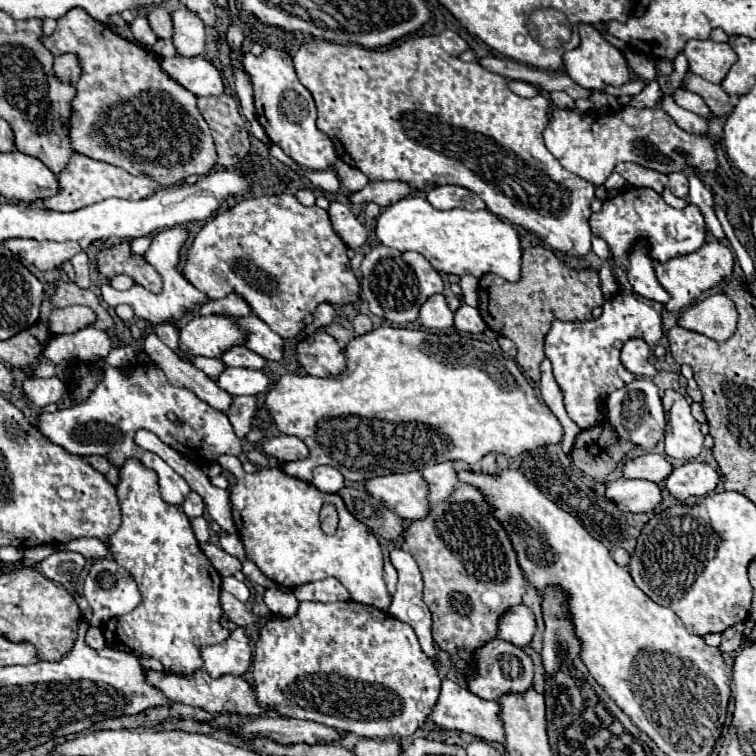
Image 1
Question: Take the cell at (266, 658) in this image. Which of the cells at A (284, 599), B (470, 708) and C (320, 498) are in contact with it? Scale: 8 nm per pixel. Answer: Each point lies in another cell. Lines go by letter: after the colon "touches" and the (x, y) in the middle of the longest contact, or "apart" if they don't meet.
A: touches (289, 616)
B: touches (436, 701)
C: touches (369, 604)

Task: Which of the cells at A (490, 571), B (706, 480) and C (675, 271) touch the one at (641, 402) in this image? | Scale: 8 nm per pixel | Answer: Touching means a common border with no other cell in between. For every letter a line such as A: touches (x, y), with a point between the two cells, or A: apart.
A: apart
B: apart
C: apart

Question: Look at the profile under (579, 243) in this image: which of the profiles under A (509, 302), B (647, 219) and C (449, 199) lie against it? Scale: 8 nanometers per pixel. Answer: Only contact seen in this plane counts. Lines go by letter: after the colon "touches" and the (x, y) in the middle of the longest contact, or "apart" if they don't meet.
A: touches (546, 246)
B: touches (589, 224)
C: touches (460, 186)

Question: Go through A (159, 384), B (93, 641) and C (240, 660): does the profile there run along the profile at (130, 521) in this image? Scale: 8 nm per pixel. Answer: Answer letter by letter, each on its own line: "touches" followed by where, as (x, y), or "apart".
A: touches (157, 480)
B: touches (103, 636)
C: touches (208, 645)

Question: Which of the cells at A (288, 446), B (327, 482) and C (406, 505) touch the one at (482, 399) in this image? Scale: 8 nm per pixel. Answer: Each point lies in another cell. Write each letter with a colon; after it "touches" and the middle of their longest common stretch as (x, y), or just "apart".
A: touches (302, 442)
B: touches (330, 466)
C: touches (392, 473)

